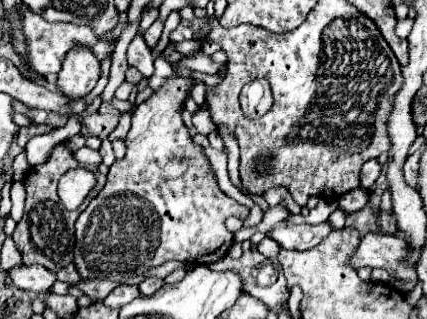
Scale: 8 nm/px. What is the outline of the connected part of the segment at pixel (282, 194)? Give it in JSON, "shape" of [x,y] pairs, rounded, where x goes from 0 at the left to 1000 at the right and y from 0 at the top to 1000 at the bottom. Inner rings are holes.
{"shape":[[[632,589],[632,596],[618,596],[614,621],[628,633],[628,646],[665,646],[679,671],[698,671],[703,665],[703,646],[679,621],[674,596],[670,589]]]}

